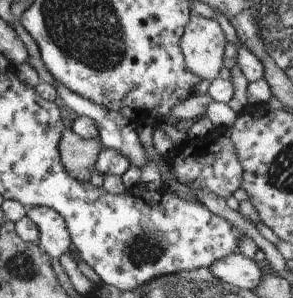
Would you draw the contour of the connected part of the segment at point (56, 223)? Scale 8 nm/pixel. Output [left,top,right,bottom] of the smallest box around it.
[25,206,71,260]

